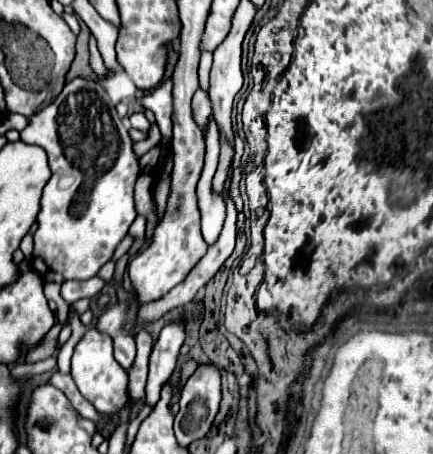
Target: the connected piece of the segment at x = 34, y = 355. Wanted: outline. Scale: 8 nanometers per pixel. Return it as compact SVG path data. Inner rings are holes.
M68 319L66 323L56 323L56 325L46 333L46 337L44 337L34 349L30 349L30 351L27 352L26 363L38 363L38 361L42 361L42 359L52 357L52 355L54 355L54 349L56 349L56 339L58 339L60 331L62 331L66 325L70 325L70 319Z

